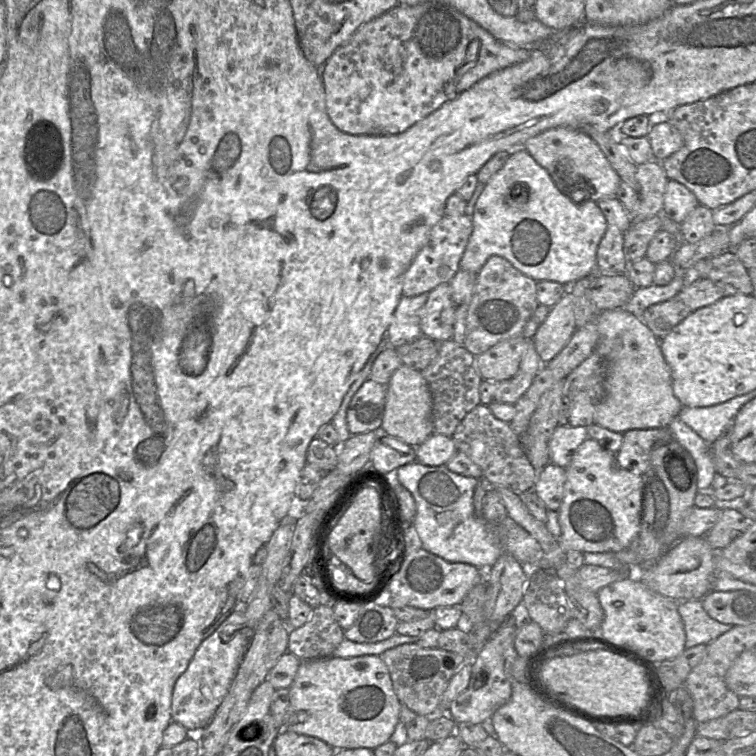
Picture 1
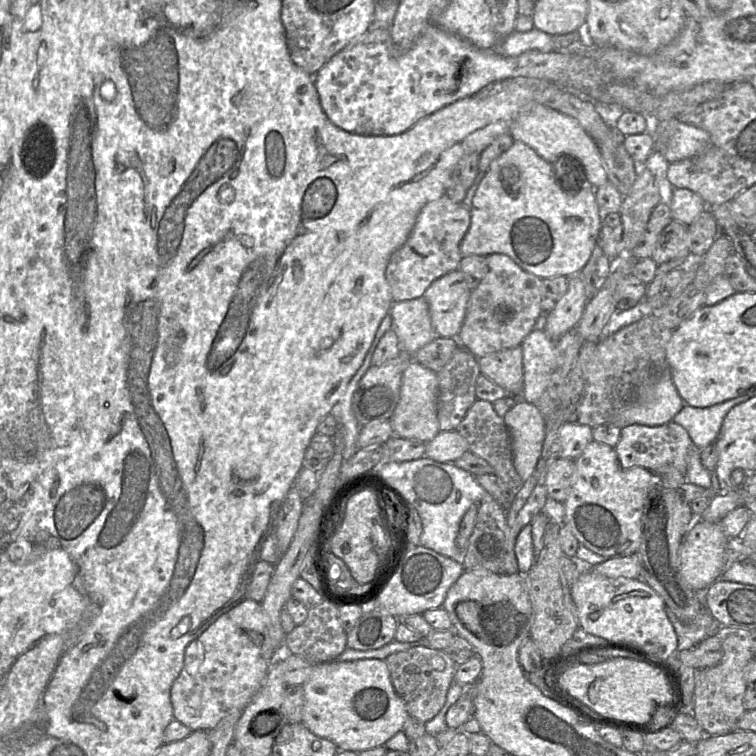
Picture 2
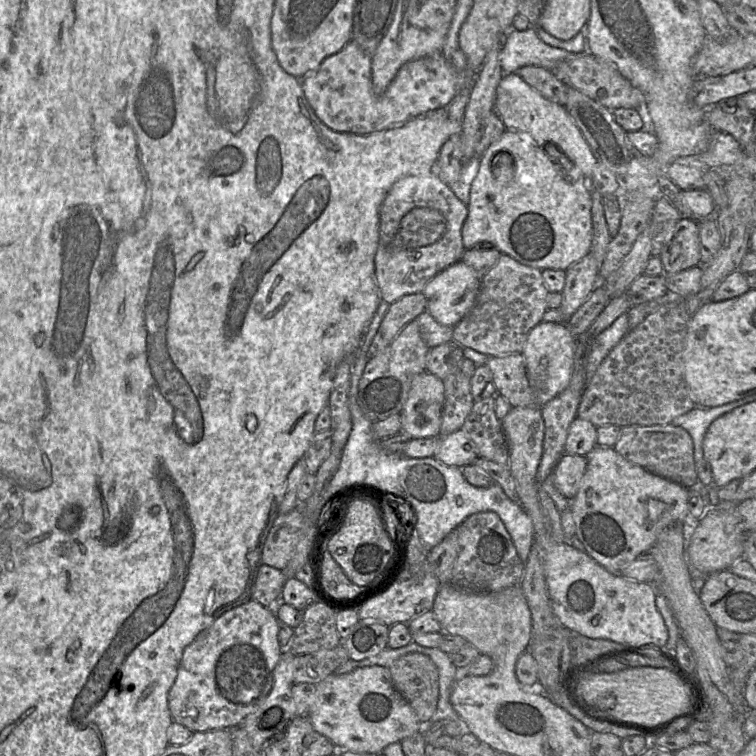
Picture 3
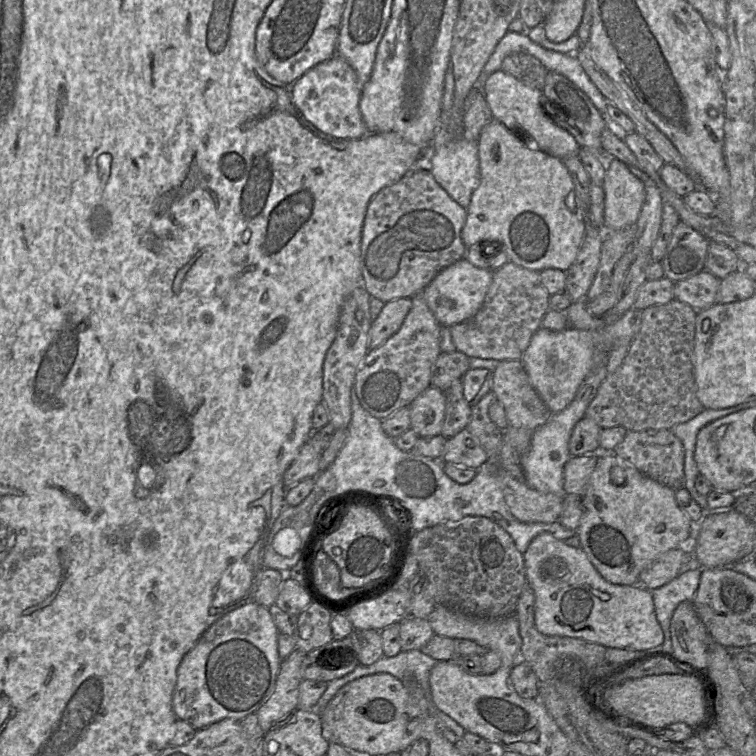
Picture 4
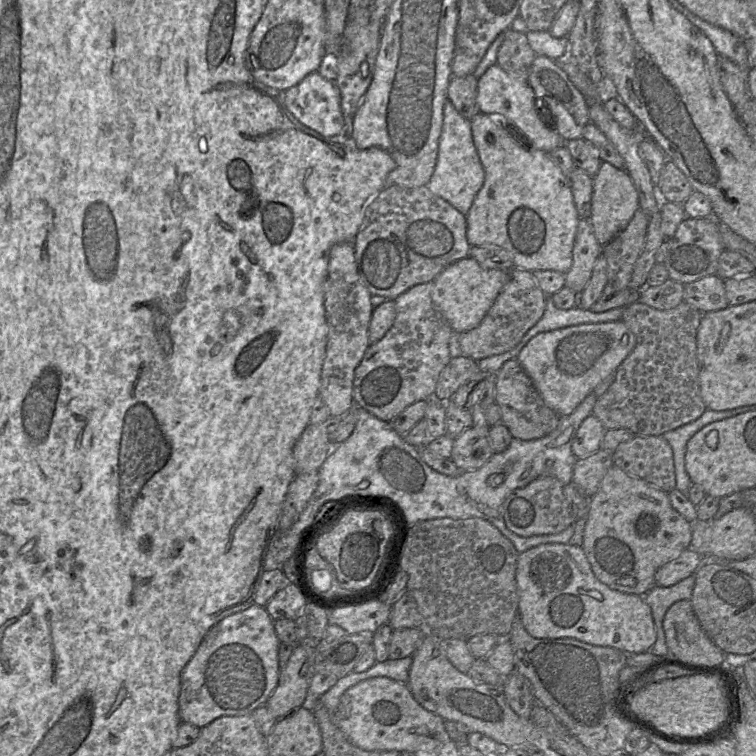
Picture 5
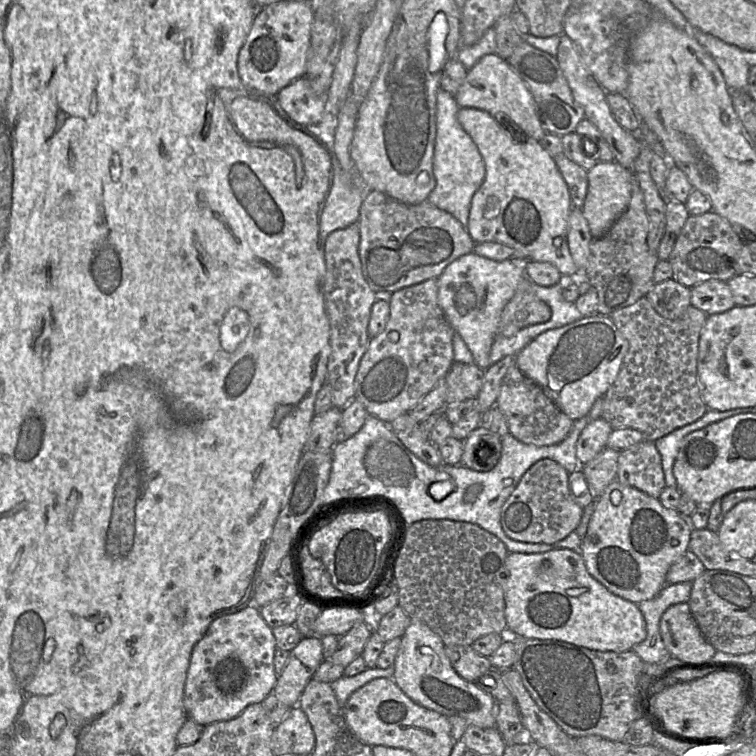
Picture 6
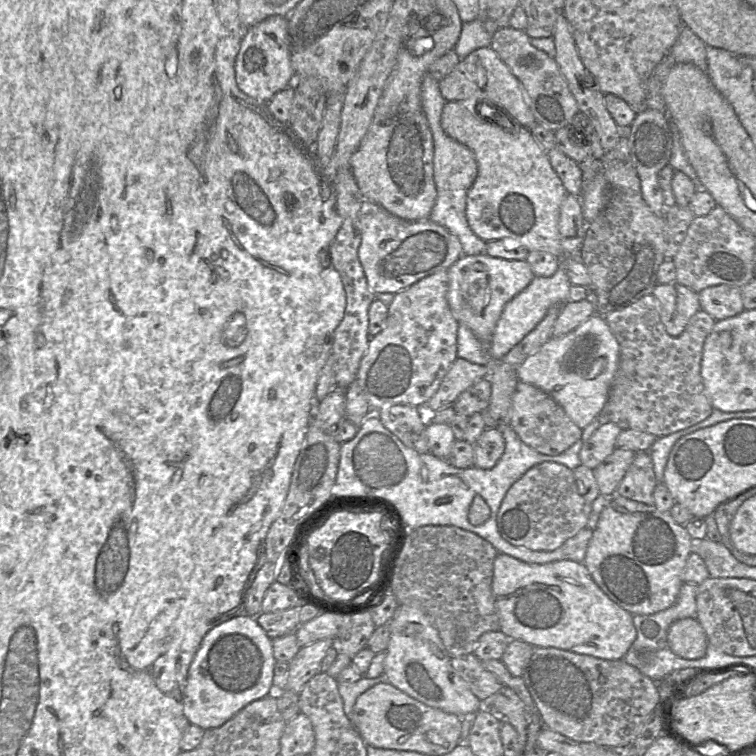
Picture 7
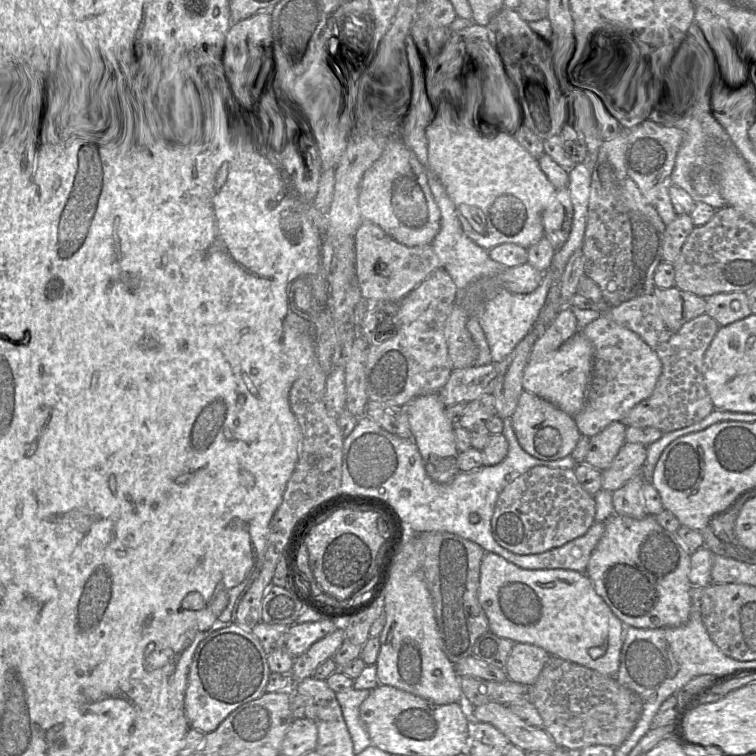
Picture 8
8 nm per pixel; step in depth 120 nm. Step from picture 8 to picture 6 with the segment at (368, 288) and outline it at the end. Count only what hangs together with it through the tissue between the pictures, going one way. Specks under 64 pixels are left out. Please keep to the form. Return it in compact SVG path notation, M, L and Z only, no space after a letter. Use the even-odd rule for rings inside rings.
M370 190L360 207L359 256L363 276L374 292L395 292L428 279L437 279L455 259L473 251L475 242L459 220L428 200L416 205L402 203L383 192Z

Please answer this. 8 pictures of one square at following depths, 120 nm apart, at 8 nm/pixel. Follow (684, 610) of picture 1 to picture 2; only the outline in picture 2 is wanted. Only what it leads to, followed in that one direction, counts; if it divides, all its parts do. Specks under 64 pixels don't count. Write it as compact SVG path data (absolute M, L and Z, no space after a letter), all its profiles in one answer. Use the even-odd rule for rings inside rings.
M667 606L665 612L676 633L678 651L688 650L705 639L716 635L722 626L710 613L703 612L702 606L701 612L689 624L682 623Z

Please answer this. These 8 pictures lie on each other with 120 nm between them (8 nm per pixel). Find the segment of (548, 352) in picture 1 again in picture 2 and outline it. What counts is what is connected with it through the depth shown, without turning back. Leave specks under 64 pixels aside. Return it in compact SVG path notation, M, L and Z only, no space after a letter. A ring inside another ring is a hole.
M577 275L569 277L568 288L548 314L544 332L553 341L558 341L570 329L576 327L588 303L585 286Z

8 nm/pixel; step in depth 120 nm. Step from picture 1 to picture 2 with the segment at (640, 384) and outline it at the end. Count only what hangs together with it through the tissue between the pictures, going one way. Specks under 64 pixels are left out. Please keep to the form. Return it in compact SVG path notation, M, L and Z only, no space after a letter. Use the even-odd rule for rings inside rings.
M667 366L655 384L642 383L636 391L636 397L616 411L607 424L621 429L634 424L660 426L672 421L684 405Z

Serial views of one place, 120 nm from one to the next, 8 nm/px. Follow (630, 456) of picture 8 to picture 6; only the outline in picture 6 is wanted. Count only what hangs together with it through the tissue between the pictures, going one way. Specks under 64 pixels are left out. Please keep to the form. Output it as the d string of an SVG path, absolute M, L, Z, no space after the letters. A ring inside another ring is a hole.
M605 447L591 461L580 466L595 493L595 499L617 478L619 454L620 451Z

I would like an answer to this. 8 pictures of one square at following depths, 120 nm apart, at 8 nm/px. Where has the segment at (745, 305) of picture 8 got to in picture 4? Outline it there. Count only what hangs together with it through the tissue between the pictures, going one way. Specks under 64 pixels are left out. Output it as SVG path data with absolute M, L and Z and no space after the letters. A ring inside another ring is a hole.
M704 269L694 276L675 282L674 298L701 311L717 303L719 286L720 279Z

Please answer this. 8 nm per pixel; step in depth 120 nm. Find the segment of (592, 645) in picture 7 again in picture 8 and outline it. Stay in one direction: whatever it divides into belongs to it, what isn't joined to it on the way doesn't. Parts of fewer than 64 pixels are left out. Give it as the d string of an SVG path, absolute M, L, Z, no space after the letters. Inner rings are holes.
M485 552L480 564L478 600L488 618L488 631L492 632L496 636L509 639L514 643L521 642L533 644L535 646L543 648L550 656L557 656L567 661L590 668L594 671L599 672L602 675L616 678L616 674L618 672L620 664L621 648L625 639L624 626L629 625L625 625L619 620L619 618L614 615L609 606L605 603L605 601L596 593L591 580L585 573L565 569L523 569L507 561L498 554L495 554L493 552Z

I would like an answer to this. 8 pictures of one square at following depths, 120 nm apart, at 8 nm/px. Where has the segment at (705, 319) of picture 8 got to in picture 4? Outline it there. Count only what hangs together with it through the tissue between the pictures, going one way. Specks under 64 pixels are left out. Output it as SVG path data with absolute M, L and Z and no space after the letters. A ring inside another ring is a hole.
M677 299L643 309L640 330L633 338L622 365L614 373L607 374L585 416L602 429L621 426L627 431L638 432L650 429L669 430L672 426L687 422L701 413L705 408L697 397L693 365L697 312Z

